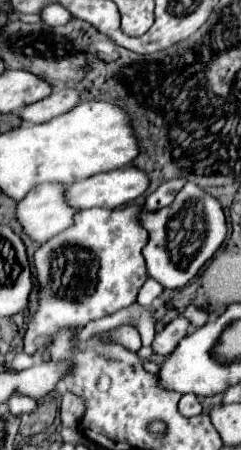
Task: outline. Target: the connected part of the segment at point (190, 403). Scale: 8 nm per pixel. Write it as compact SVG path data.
M184 394L182 400L180 400L180 404L178 404L178 408L188 418L202 414L202 406L200 406L200 402L198 402L198 398L194 394Z

